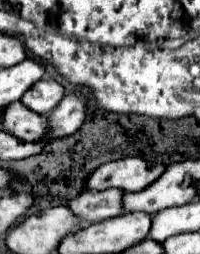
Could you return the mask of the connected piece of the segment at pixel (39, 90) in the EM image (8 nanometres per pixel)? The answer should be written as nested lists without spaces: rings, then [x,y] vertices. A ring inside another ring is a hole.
[[[38,80],[36,84],[32,84],[26,94],[20,98],[20,102],[40,114],[40,116],[46,116],[54,110],[54,106],[62,100],[64,96],[64,88],[56,82],[56,80]]]

